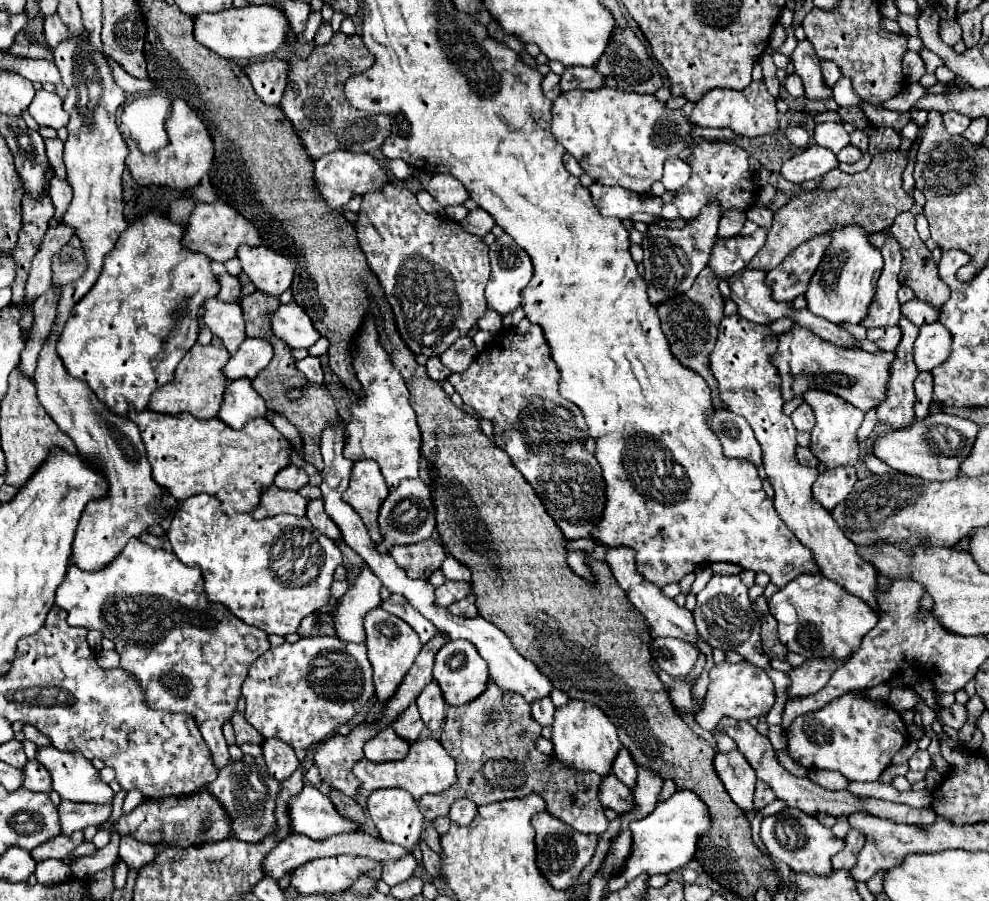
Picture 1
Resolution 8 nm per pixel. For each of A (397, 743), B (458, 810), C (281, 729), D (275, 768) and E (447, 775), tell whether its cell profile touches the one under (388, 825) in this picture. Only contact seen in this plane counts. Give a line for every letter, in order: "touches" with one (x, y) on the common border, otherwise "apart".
A: apart
B: apart
C: apart
D: apart
E: touches (394, 787)

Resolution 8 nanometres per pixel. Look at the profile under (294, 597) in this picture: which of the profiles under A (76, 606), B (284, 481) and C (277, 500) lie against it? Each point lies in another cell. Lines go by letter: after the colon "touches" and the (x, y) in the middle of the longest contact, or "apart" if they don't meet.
A: touches (200, 574)
B: apart
C: touches (275, 515)

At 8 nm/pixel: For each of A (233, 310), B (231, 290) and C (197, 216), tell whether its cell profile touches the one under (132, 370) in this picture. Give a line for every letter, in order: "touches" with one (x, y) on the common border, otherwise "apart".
A: touches (206, 299)
B: touches (219, 285)
C: touches (192, 251)

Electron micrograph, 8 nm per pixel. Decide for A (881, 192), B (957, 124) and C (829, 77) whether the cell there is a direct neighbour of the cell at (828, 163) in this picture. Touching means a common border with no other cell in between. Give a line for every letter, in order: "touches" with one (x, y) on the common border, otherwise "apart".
A: touches (828, 171)
B: apart
C: apart

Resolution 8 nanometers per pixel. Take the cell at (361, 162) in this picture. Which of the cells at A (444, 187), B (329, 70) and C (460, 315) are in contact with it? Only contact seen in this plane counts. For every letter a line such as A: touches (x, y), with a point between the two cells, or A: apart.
A: apart
B: touches (343, 149)
C: touches (377, 188)

